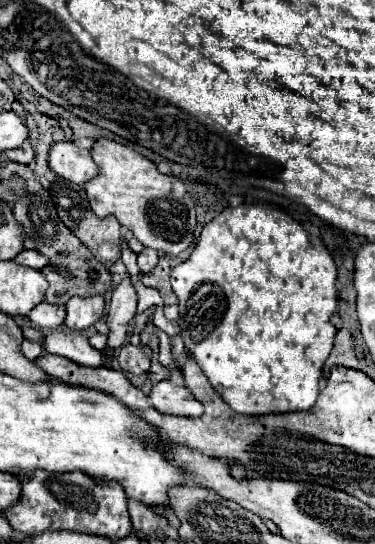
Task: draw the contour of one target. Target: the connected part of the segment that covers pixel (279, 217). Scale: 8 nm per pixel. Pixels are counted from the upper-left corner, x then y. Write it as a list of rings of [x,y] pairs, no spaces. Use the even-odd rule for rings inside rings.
[[[242,204],[236,208],[224,208],[212,222],[208,222],[202,228],[202,234],[196,242],[196,248],[192,250],[190,258],[182,262],[182,266],[176,266],[172,270],[170,278],[172,290],[178,296],[178,306],[180,306],[180,330],[184,336],[184,344],[188,352],[194,356],[214,390],[230,404],[232,410],[240,414],[270,414],[270,412],[298,412],[298,410],[308,410],[314,406],[318,398],[318,380],[322,376],[322,366],[332,350],[334,336],[336,336],[336,326],[332,322],[334,312],[338,308],[338,292],[336,292],[336,264],[328,252],[328,248],[322,242],[310,242],[308,230],[294,220],[288,212],[284,212],[276,204]]]

